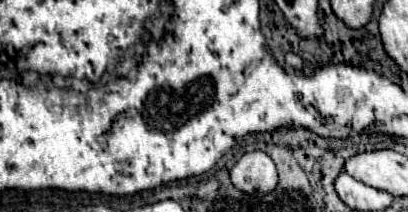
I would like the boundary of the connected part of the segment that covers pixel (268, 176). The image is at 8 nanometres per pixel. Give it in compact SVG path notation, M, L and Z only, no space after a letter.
M248 151L230 169L230 179L244 193L268 193L276 187L278 173L264 151Z

